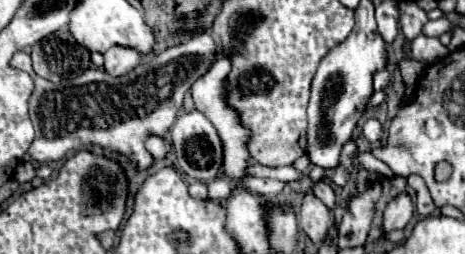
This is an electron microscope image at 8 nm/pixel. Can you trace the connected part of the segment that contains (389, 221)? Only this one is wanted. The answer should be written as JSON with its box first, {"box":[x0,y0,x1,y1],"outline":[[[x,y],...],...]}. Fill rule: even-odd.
{"box":[383,192,415,230],"outline":[[[401,192],[397,194],[385,208],[383,214],[383,228],[385,230],[397,230],[397,228],[405,228],[407,222],[411,220],[415,210],[413,198],[409,192]]]}

